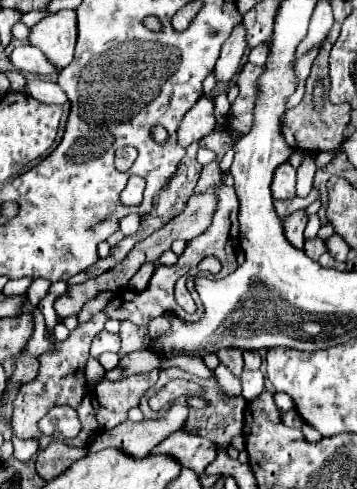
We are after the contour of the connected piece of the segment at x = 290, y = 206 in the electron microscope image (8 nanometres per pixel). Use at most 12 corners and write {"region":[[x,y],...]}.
{"region":[[315,188],[305,197],[275,200],[279,218],[296,210],[306,209],[320,198]]}

